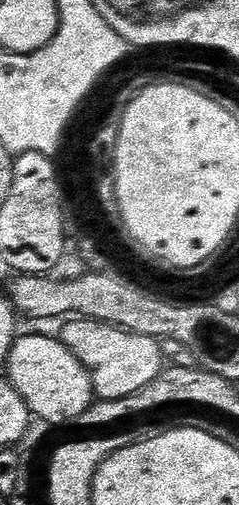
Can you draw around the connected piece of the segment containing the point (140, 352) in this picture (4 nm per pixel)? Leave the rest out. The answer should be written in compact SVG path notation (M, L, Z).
M70 317L62 325L61 341L90 371L94 393L99 400L128 397L144 389L144 385L164 369L162 345L155 336L125 331L123 327L102 323L99 319Z

